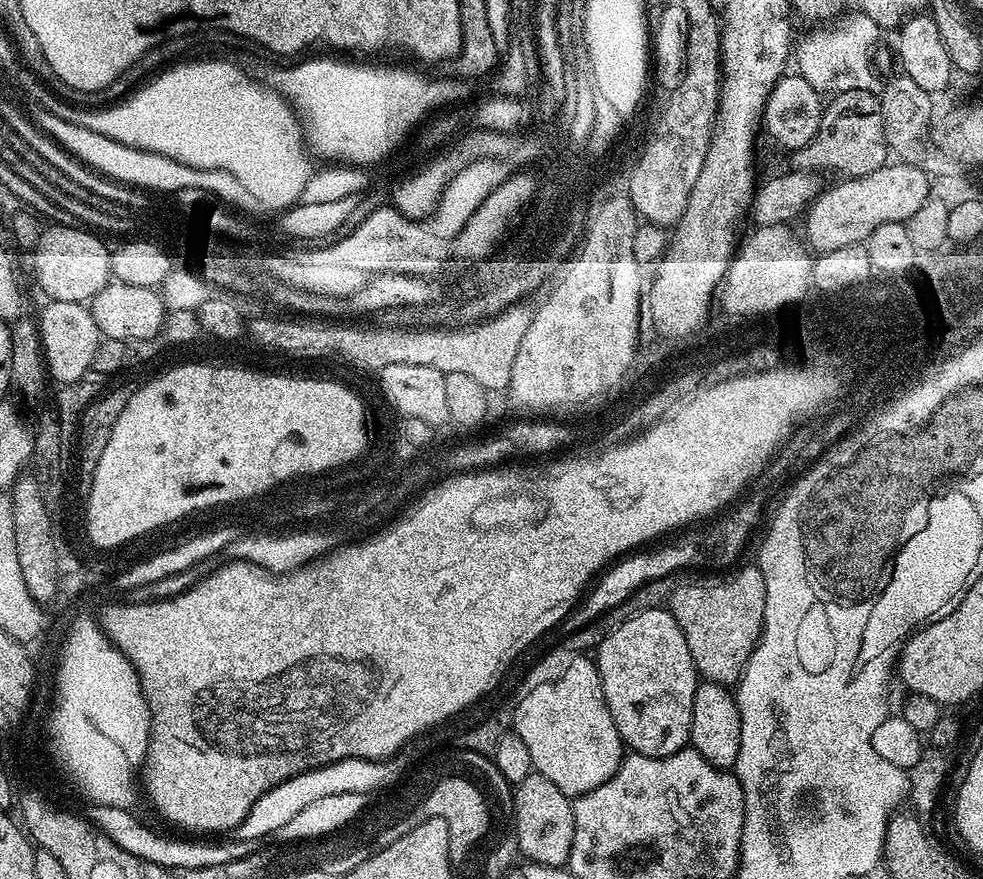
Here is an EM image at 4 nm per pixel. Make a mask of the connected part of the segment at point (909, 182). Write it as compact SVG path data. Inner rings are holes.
M889 162L865 176L844 178L836 183L840 184L830 189L827 187L808 205L808 211L802 220L805 236L803 239L807 247L816 254L840 250L851 244L863 244L871 232L878 230L878 226L905 223L910 218L910 214L915 214L918 206L922 206L922 202L930 199L930 176L912 164Z

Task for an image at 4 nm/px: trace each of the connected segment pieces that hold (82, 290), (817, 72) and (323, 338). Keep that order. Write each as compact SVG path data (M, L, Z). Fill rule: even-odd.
M53 224L41 231L36 247L31 253L36 267L36 284L48 300L58 302L91 301L113 279L112 253L109 245L99 240L95 231L87 227L67 228Z
M855 14L856 16L848 16L845 15L843 18L845 20L840 20L837 24L835 22L829 23L827 26L820 26L824 28L820 28L817 32L812 32L809 34L808 37L805 38L804 41L797 43L794 48L795 56L794 56L794 68L796 64L795 71L801 76L802 78L806 78L806 82L810 82L810 86L814 86L814 90L821 94L835 94L837 92L845 92L846 90L866 90L867 92L876 92L877 89L881 87L882 80L879 80L876 77L876 72L872 69L872 56L868 51L872 48L872 43L876 40L876 35L878 35L878 29L876 23L874 23L869 16L865 16L863 14Z
M521 302L509 306L505 312L496 316L489 316L488 319L481 319L479 323L469 324L467 327L458 328L437 328L437 329L380 329L373 326L358 328L355 324L344 322L321 321L314 318L254 318L247 321L246 334L258 345L294 354L299 359L305 354L321 354L325 360L340 360L346 364L379 372L392 365L404 364L410 366L424 366L435 369L444 374L466 374L478 382L490 394L503 393L510 382L510 374L516 365L518 350L522 346L522 338L526 338L526 330L530 330L532 321L533 305L528 302Z

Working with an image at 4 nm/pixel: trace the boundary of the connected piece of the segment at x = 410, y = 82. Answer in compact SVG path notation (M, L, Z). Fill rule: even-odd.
M304 60L300 68L276 68L262 76L265 88L271 88L273 92L283 96L292 106L297 120L304 134L305 145L313 157L321 156L324 162L339 162L341 165L371 166L379 160L384 160L400 143L404 144L409 139L410 133L431 113L439 109L439 104L445 103L445 97L440 92L440 83L431 75L423 76L420 72L411 72L408 68L383 68L380 64L343 64L340 60Z

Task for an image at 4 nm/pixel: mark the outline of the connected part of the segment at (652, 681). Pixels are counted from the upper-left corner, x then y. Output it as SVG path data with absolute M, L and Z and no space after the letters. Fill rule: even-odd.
M667 607L642 610L635 616L621 619L616 629L605 635L594 659L600 669L602 690L616 732L632 752L643 756L669 756L689 747L692 738L692 711L698 673L686 646L686 634Z

